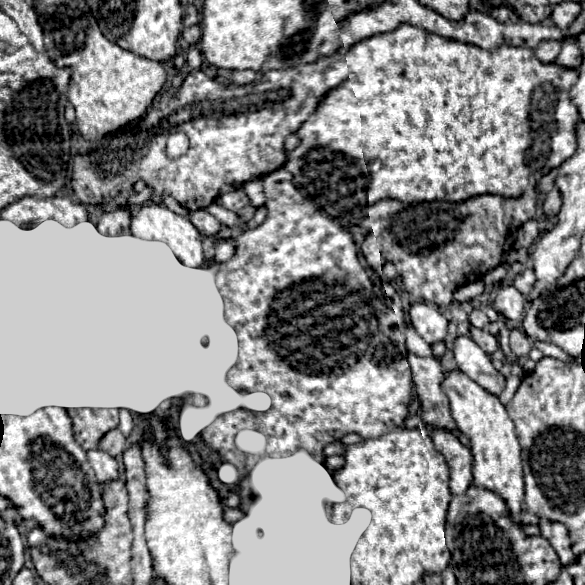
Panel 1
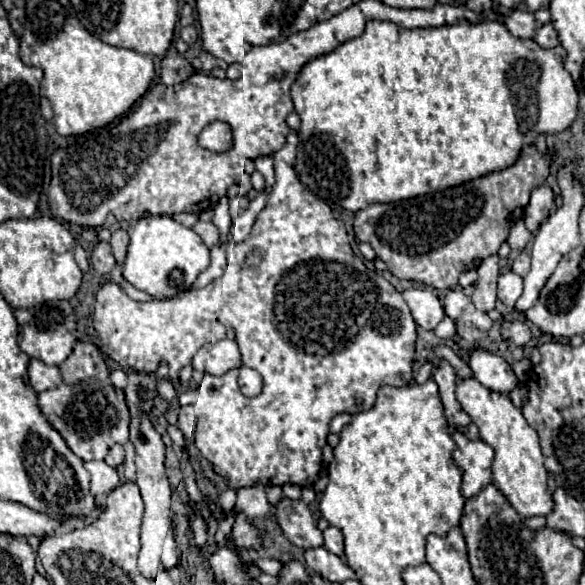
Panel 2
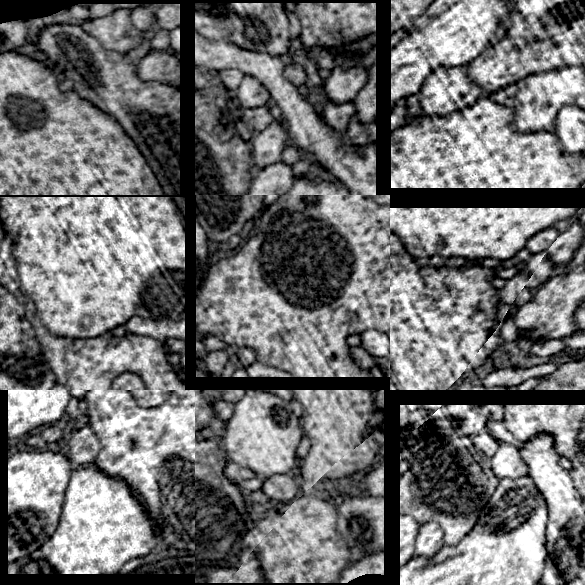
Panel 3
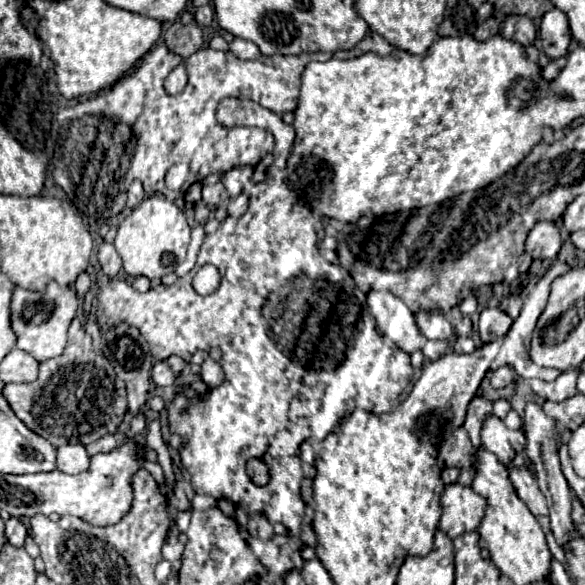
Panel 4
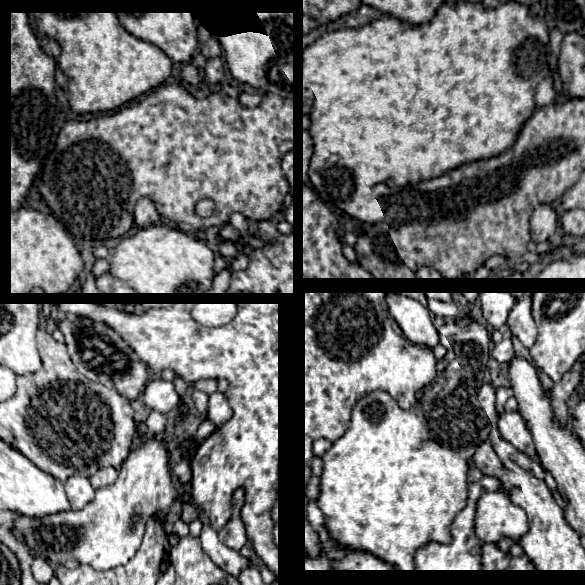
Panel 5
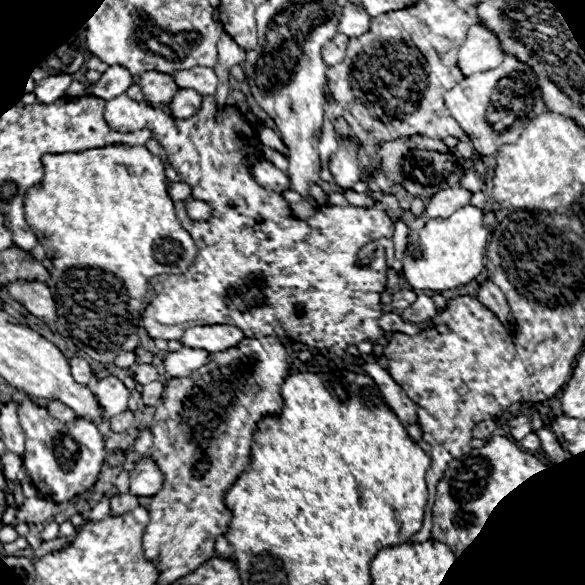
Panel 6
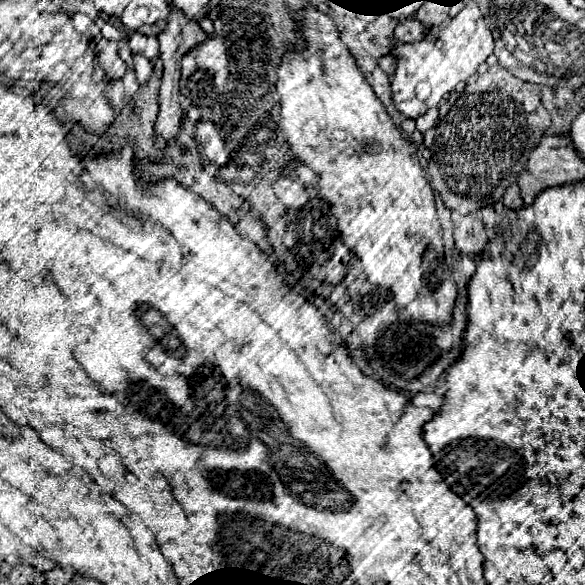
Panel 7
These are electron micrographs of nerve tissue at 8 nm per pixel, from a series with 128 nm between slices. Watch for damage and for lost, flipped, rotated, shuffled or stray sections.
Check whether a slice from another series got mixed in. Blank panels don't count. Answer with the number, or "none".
7

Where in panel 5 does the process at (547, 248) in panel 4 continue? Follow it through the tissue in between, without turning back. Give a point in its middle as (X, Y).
(544, 223)

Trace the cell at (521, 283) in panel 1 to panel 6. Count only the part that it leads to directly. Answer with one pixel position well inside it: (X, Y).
(123, 421)

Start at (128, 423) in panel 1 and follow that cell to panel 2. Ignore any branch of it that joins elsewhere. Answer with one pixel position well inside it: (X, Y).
(129, 464)

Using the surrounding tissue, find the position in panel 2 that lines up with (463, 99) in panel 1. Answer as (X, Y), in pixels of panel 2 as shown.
(447, 88)

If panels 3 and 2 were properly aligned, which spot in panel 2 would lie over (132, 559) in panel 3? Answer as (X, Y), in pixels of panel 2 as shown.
(48, 101)

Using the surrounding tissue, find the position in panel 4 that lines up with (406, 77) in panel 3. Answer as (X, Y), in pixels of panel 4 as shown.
(478, 462)

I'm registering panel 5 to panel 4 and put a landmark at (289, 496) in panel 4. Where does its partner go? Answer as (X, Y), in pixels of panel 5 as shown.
(262, 513)

